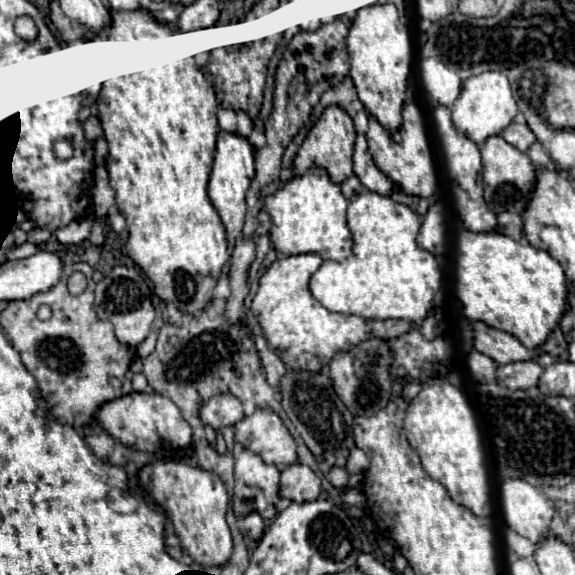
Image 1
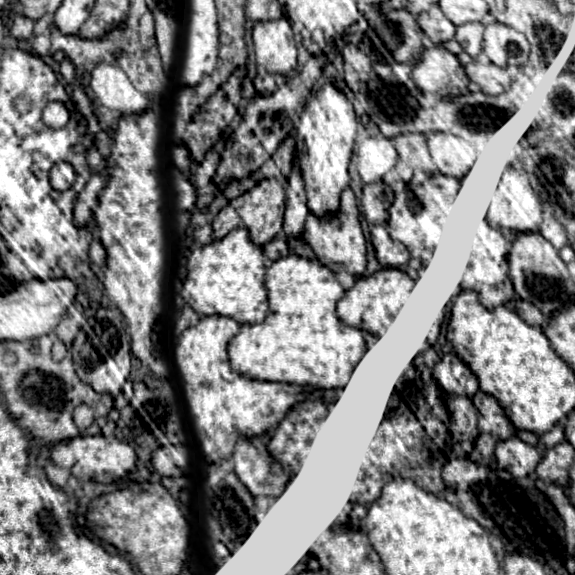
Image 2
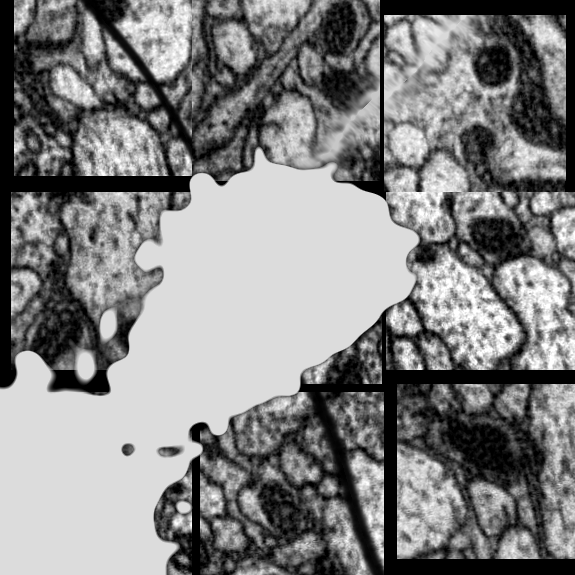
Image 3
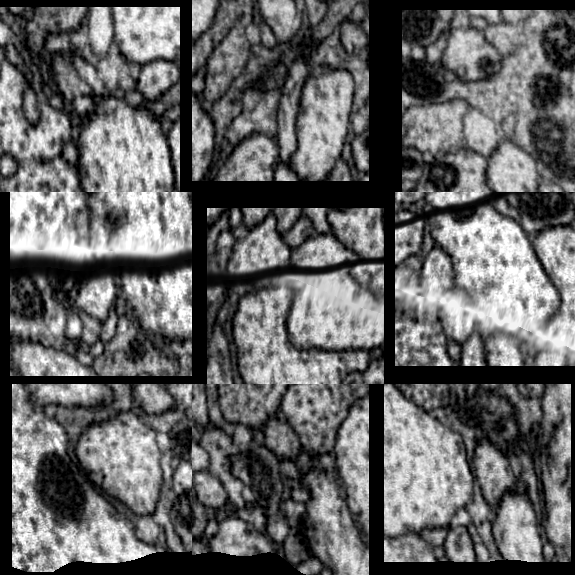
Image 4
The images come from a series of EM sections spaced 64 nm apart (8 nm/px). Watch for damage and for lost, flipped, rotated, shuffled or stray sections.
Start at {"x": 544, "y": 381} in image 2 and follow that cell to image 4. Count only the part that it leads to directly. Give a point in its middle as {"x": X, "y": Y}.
{"x": 492, "y": 259}

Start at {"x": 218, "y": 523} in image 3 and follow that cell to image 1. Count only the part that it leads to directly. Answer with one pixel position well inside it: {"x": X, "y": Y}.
{"x": 300, "y": 484}

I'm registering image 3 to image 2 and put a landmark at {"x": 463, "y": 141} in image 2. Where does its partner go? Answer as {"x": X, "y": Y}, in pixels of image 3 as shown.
{"x": 413, "y": 129}

